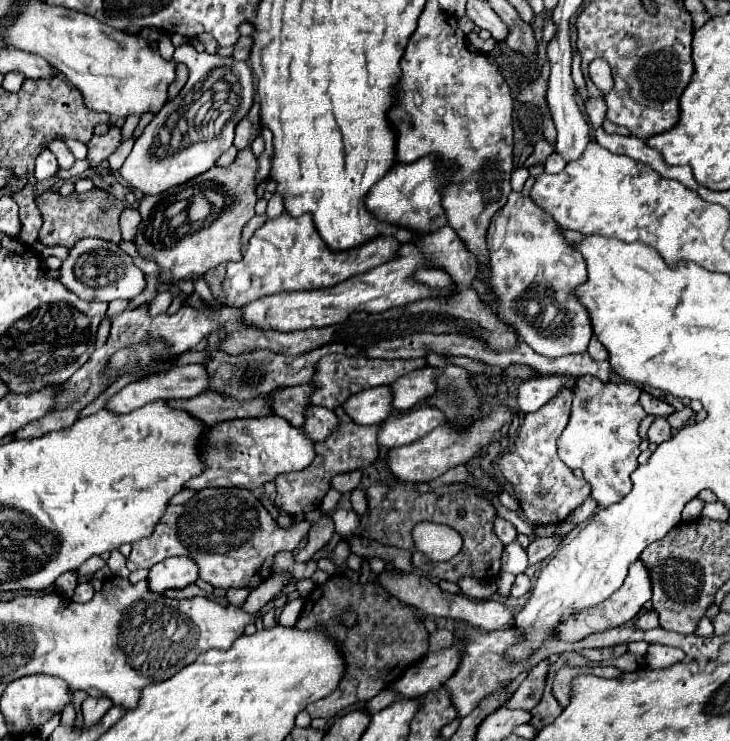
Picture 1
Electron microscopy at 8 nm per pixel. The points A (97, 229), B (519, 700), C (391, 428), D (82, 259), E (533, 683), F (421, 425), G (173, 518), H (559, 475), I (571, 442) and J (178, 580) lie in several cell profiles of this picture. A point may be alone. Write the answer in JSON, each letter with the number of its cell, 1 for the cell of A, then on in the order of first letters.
{"A":1,"B":2,"C":3,"D":4,"E":2,"F":3,"G":5,"H":6,"I":7,"J":8}

